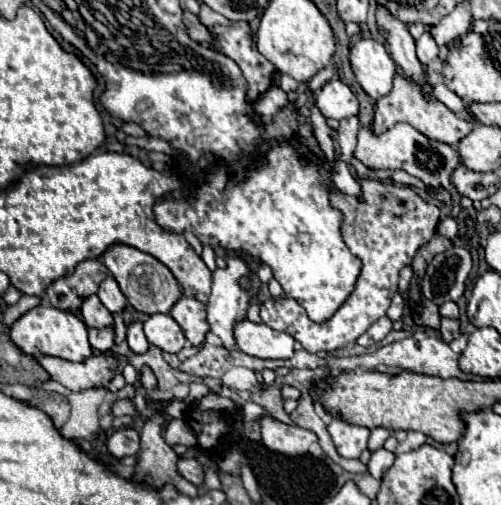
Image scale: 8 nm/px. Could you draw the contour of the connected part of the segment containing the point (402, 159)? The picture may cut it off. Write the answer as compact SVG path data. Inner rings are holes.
M397 124L395 128L375 134L367 128L359 130L359 140L355 148L355 158L361 160L367 168L383 168L383 170L405 170L407 174L419 178L423 184L429 186L443 186L453 194L453 200L459 202L461 194L451 186L451 170L459 166L459 154L455 154L453 146L447 146L443 142L435 142L427 136L423 136L419 130L415 130L409 124Z

